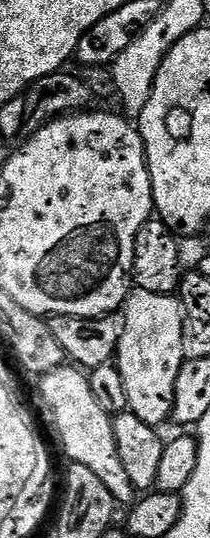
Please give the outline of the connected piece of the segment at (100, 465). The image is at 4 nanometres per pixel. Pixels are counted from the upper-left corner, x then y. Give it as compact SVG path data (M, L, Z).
M65 365L39 376L38 383L45 405L56 414L56 435L69 455L67 458L78 465L86 465L86 469L94 472L105 483L106 489L110 489L117 504L131 504L134 488L122 465L122 457L118 457L118 445L114 441L112 428L113 416L108 415L102 405L98 405L90 390L87 374L75 366Z

